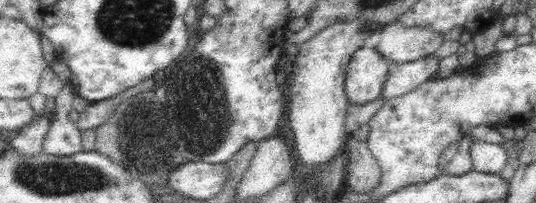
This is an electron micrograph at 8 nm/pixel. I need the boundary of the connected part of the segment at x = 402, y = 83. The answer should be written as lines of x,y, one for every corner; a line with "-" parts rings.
432,55
412,62
390,62
387,81
382,87
379,98
387,101
420,86
435,74
439,61
438,57

